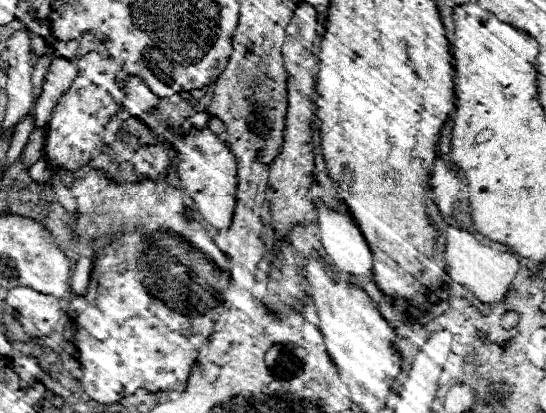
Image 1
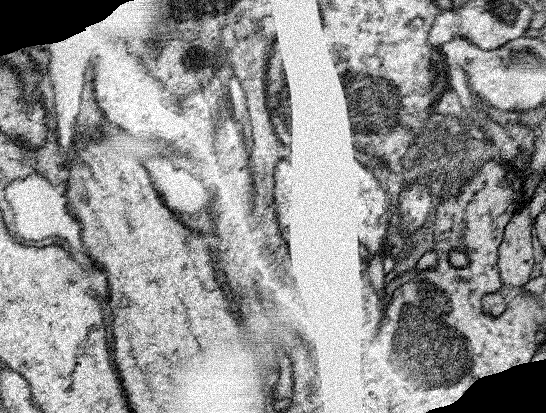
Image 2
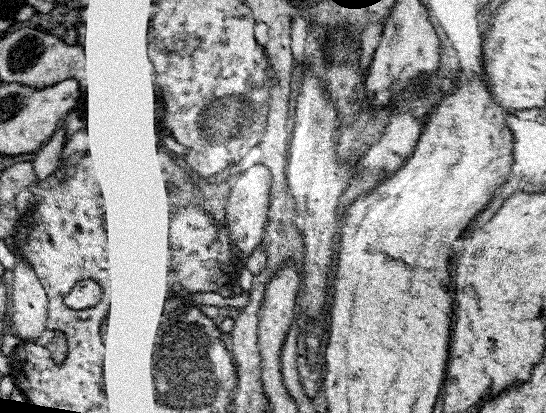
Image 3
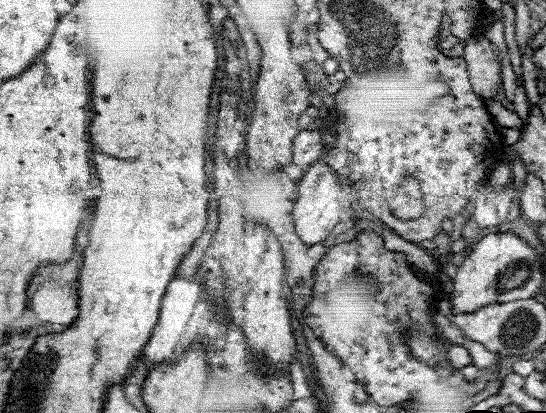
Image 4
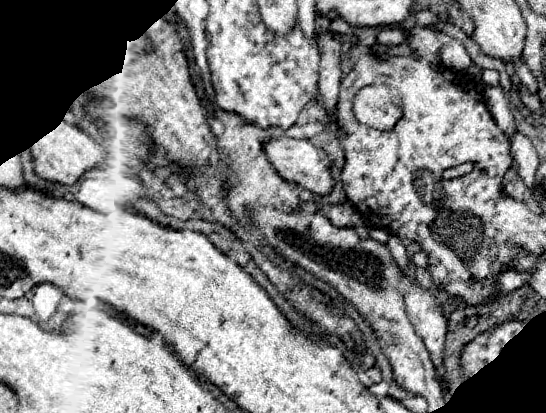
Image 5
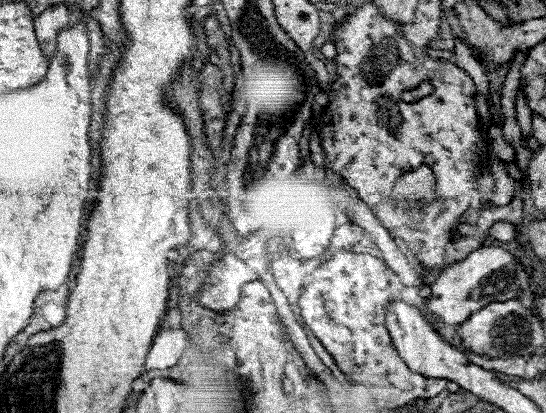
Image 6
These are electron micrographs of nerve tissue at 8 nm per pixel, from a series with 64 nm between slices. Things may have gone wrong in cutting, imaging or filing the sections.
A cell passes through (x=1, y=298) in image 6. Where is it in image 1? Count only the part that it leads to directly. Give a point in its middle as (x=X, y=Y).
(x=521, y=189)

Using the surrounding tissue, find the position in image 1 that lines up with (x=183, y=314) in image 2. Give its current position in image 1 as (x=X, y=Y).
(x=372, y=133)

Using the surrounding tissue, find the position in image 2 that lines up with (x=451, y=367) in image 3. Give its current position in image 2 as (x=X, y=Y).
(x=121, y=401)

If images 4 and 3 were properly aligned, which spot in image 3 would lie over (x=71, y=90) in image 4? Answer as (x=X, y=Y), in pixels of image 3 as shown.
(x=465, y=349)

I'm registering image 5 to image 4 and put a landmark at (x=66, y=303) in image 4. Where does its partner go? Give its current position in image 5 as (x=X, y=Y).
(x=61, y=296)

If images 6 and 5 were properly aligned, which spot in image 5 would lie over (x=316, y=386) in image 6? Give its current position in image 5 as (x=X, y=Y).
(x=175, y=43)

